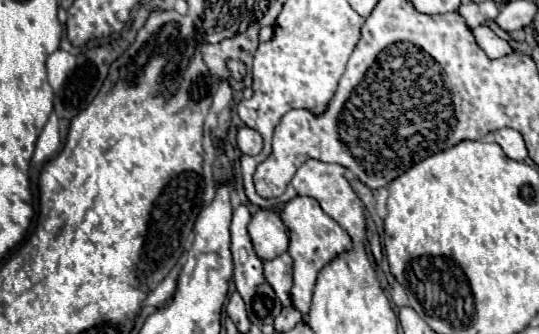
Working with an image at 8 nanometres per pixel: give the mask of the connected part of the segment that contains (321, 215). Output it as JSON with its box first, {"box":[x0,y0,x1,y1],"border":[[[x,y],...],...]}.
{"box":[281,198,353,318],"border":[[[293,198],[291,202],[287,202],[287,206],[281,210],[281,218],[285,220],[285,226],[291,232],[291,242],[289,242],[289,254],[295,262],[295,272],[293,272],[293,288],[291,288],[291,300],[293,306],[303,314],[303,318],[307,318],[309,310],[311,310],[311,298],[313,298],[313,290],[315,290],[315,280],[319,276],[319,272],[333,262],[339,254],[343,254],[345,250],[353,248],[351,236],[331,218],[327,216],[319,202],[313,198]]]}

